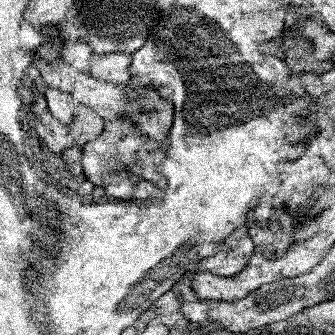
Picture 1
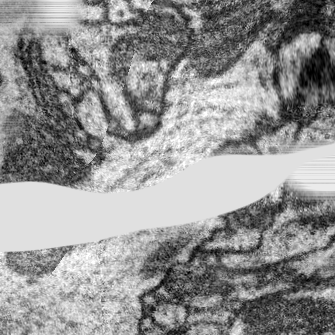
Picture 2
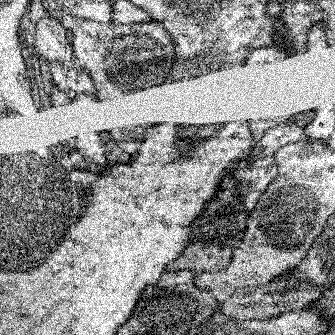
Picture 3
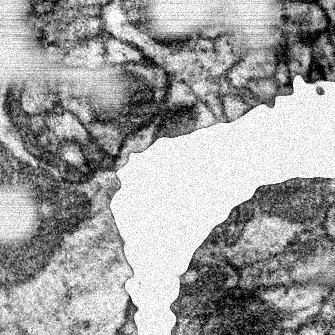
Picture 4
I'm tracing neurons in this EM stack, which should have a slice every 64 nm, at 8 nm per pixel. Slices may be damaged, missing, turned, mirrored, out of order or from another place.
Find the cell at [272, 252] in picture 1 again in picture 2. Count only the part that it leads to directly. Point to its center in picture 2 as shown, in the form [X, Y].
[271, 145]

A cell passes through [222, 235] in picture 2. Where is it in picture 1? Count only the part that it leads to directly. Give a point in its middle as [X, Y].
[236, 252]

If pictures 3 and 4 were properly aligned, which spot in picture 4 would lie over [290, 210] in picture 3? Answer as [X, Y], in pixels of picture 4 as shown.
[300, 184]

